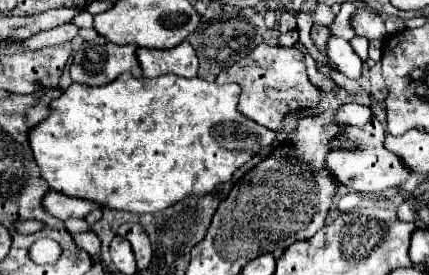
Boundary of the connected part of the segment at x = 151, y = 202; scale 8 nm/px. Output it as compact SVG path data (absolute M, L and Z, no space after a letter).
M130 73L120 75L118 79L114 79L112 83L104 85L104 87L88 87L88 85L76 85L72 83L58 99L52 101L52 113L48 119L44 119L42 125L36 125L30 133L30 145L36 157L36 163L40 167L42 177L48 181L48 185L54 191L62 191L68 197L78 197L78 199L88 199L88 201L96 201L104 207L110 209L122 209L122 211L132 211L132 213L154 213L154 211L164 211L166 207L186 199L188 195L208 195L212 193L218 185L226 183L232 179L232 175L246 165L248 161L252 161L256 155L262 155L266 149L270 149L276 143L276 133L254 123L252 119L244 117L238 111L238 97L240 97L240 85L238 83L230 83L230 85L216 85L216 83L208 83L204 79L182 79L182 77L172 77L172 75L162 75L156 79L136 79Z

